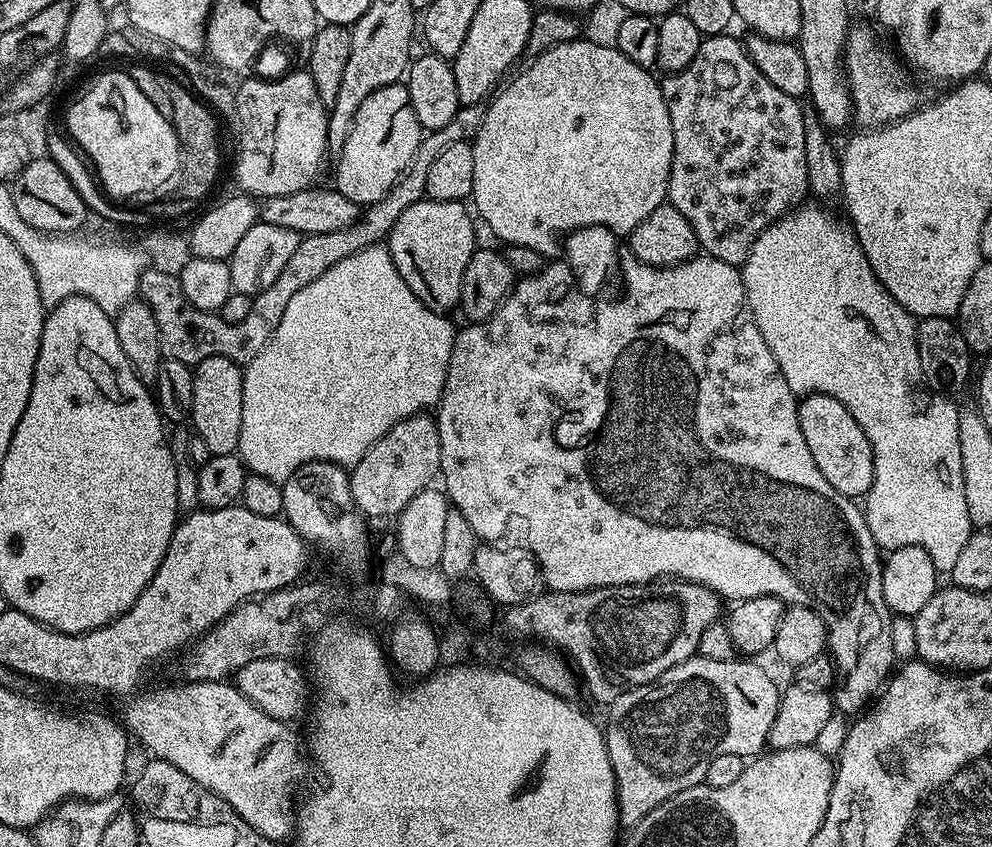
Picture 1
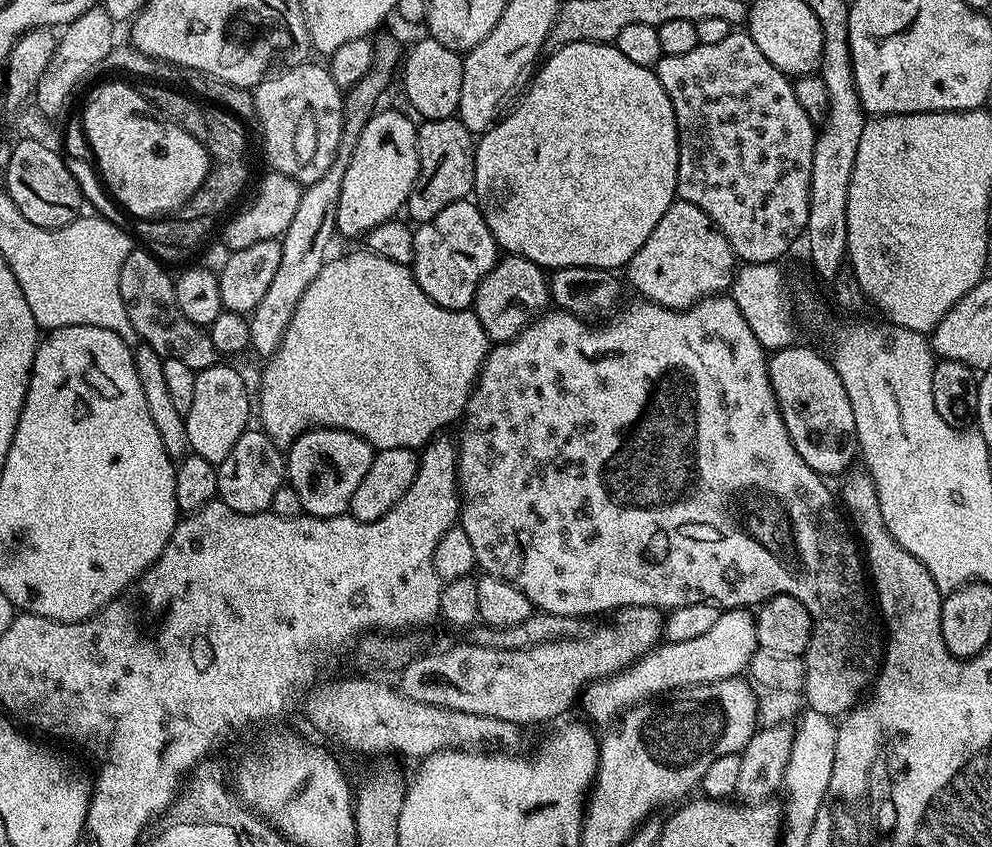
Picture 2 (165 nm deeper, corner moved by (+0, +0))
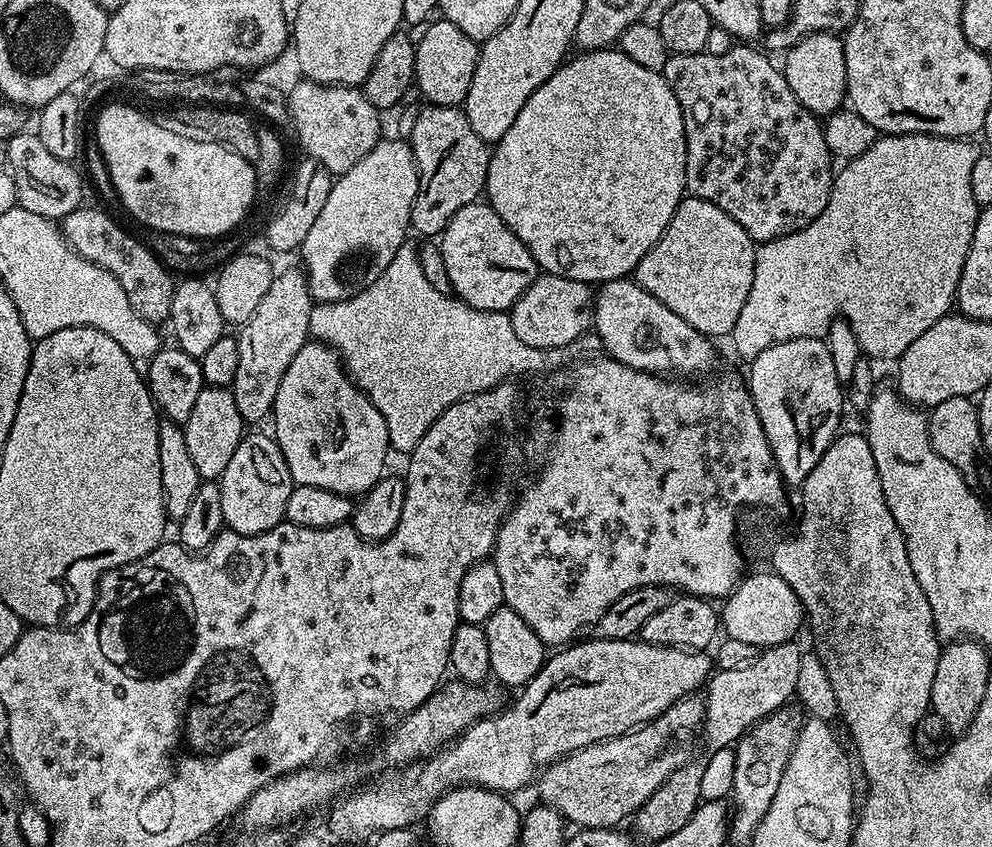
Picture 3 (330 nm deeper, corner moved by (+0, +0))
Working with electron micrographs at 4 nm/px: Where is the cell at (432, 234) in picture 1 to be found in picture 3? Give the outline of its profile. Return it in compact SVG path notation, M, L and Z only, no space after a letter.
M486 202L462 206L440 233L438 243L452 292L471 308L508 312L537 278L538 265L530 250Z

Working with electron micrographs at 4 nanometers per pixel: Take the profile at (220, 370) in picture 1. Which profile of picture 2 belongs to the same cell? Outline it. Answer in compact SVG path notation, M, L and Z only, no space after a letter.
M218 362L214 366L204 368L201 372L197 372L194 378L194 398L190 402L192 409L184 416L186 422L186 438L190 442L191 451L197 452L202 458L206 458L206 462L214 465L220 465L226 458L226 454L230 454L230 450L234 450L234 442L238 442L238 438L243 432L249 431L248 411L253 411L254 404L248 401L248 384L244 381L244 376L236 368L231 368L231 363Z

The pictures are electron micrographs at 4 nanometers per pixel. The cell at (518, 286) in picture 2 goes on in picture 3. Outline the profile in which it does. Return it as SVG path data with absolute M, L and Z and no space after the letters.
M537 275L532 285L514 302L510 309L514 334L535 348L566 346L593 327L594 292L589 285L561 276Z

